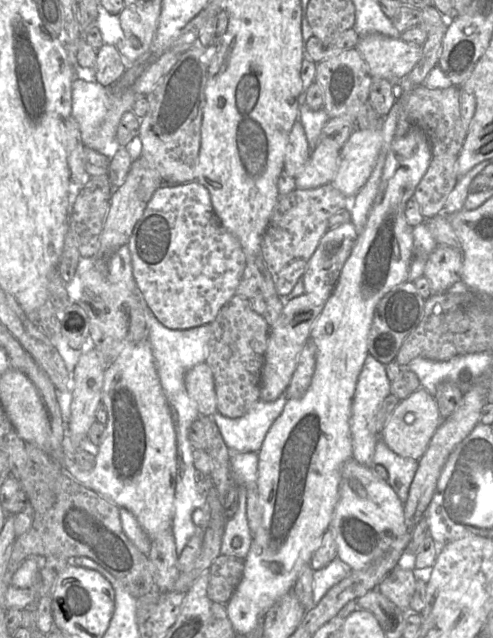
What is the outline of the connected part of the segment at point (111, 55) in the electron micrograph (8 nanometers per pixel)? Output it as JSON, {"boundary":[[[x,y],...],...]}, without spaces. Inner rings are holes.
{"boundary":[[[104,44],[97,50],[95,82],[112,86],[124,75],[128,66],[116,45]]]}

